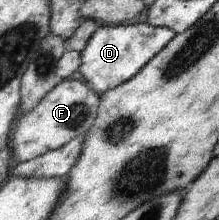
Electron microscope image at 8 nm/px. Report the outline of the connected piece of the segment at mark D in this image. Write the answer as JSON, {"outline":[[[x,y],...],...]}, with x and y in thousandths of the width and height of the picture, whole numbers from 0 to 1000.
{"outline":[[[662,86],[539,114],[466,105],[402,191],[393,223],[374,236],[379,282],[361,323],[402,386],[466,432],[630,341],[667,305],[667,291],[694,277],[712,245],[740,232],[804,168],[804,155],[790,132],[685,114]]]}

